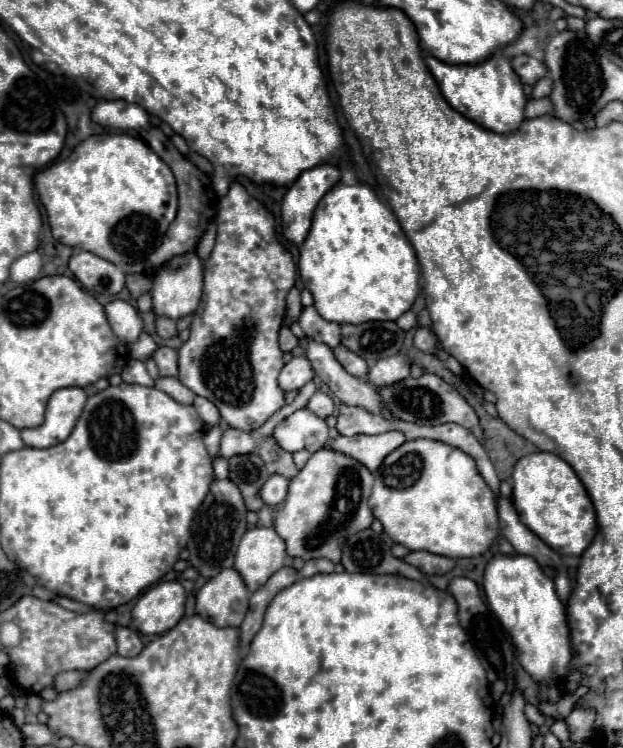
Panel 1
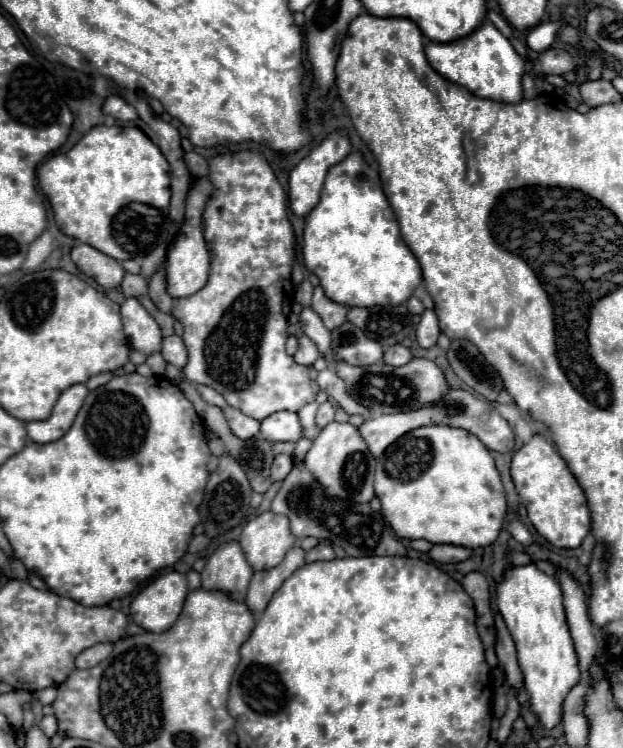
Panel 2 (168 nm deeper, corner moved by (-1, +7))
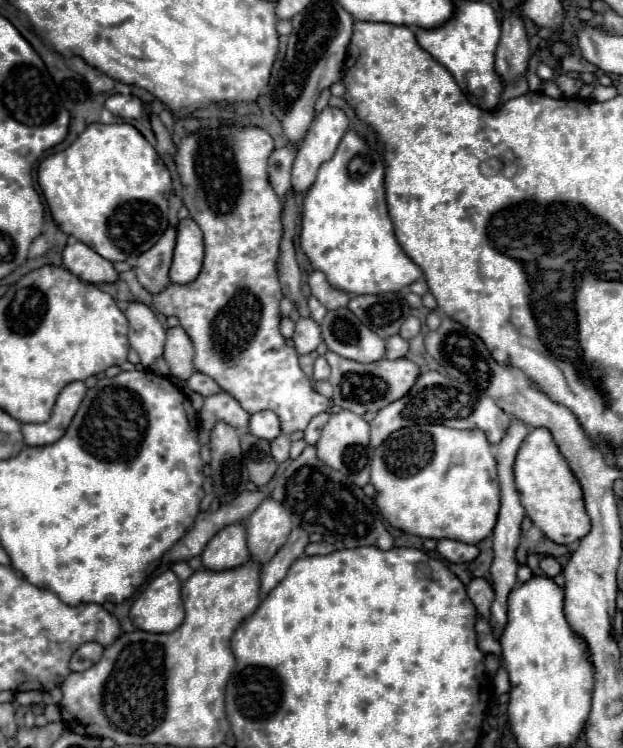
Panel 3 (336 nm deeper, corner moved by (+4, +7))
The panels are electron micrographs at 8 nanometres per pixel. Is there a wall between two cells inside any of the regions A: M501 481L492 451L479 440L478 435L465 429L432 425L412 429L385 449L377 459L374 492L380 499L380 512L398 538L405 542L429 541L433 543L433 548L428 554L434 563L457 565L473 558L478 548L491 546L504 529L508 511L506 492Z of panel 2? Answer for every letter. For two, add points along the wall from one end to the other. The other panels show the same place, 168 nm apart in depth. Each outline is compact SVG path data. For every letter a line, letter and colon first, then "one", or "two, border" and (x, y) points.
A: two, border (433, 544), (461, 544), (474, 551)

